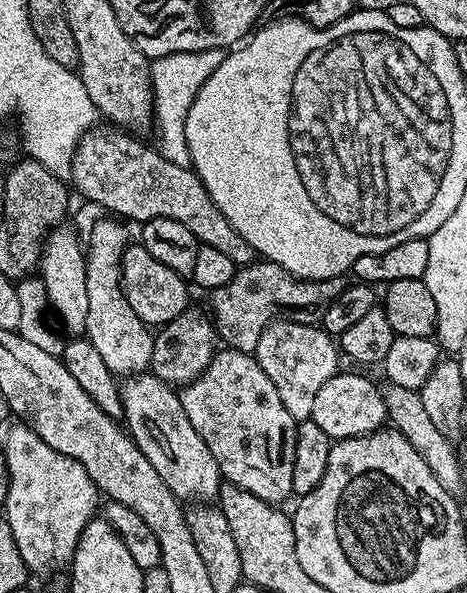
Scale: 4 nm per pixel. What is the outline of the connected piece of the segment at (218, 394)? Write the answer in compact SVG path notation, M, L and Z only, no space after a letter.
M221 348L216 351L207 368L197 379L180 391L183 412L191 420L191 428L203 436L203 444L211 448L211 456L221 469L221 477L230 486L238 486L259 500L281 504L285 497L293 494L291 475L295 468L295 436L298 422L287 412L275 384L271 384L267 372L259 368L253 354Z

